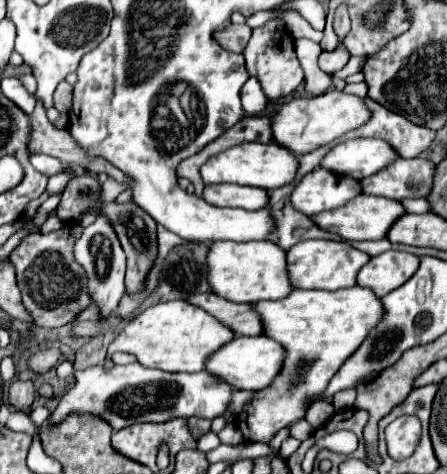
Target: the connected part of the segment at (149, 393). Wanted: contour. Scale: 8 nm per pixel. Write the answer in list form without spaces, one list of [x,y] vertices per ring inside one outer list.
[[[140,362],[114,366],[106,370],[102,366],[92,366],[82,372],[76,372],[76,384],[60,398],[52,422],[62,422],[70,412],[90,412],[112,424],[114,430],[120,430],[138,422],[162,422],[172,418],[208,418],[214,420],[228,408],[234,388],[224,384],[218,376],[210,372],[198,374],[180,374],[180,372],[160,372],[158,368],[144,368]]]

